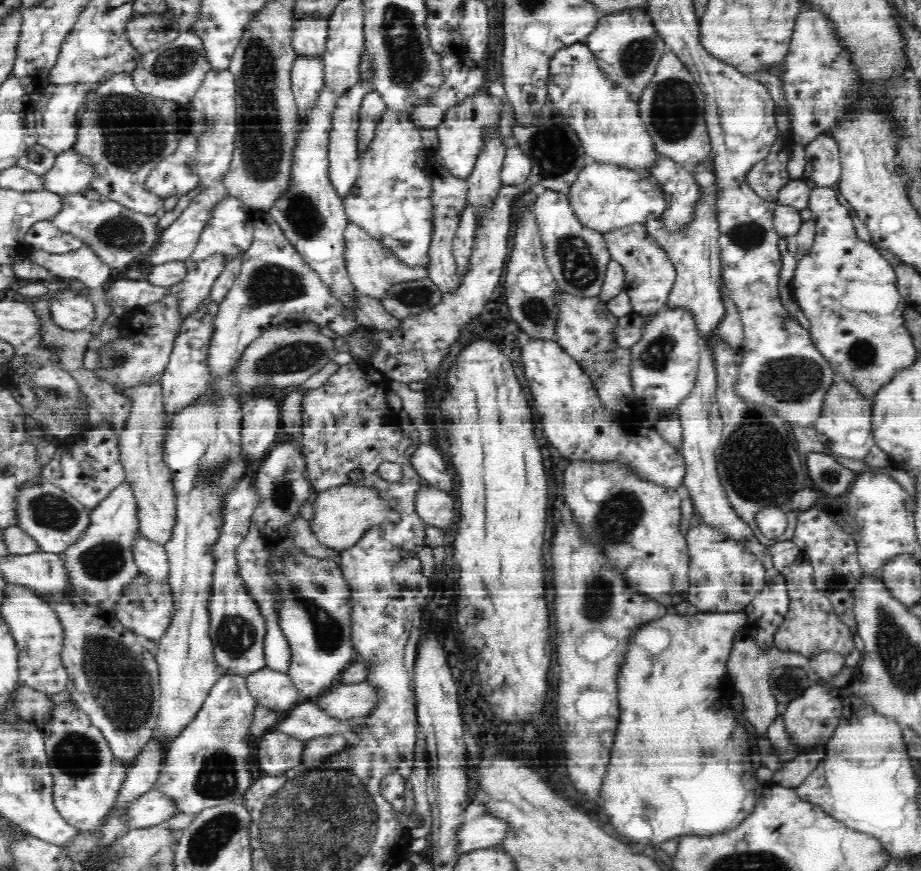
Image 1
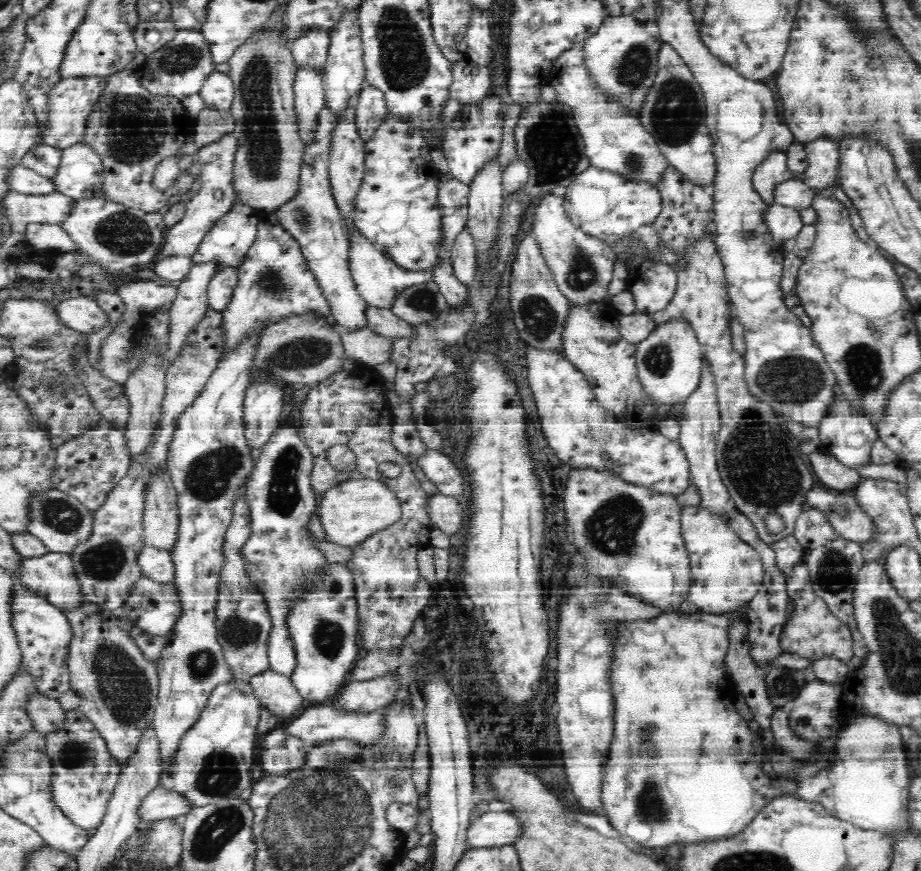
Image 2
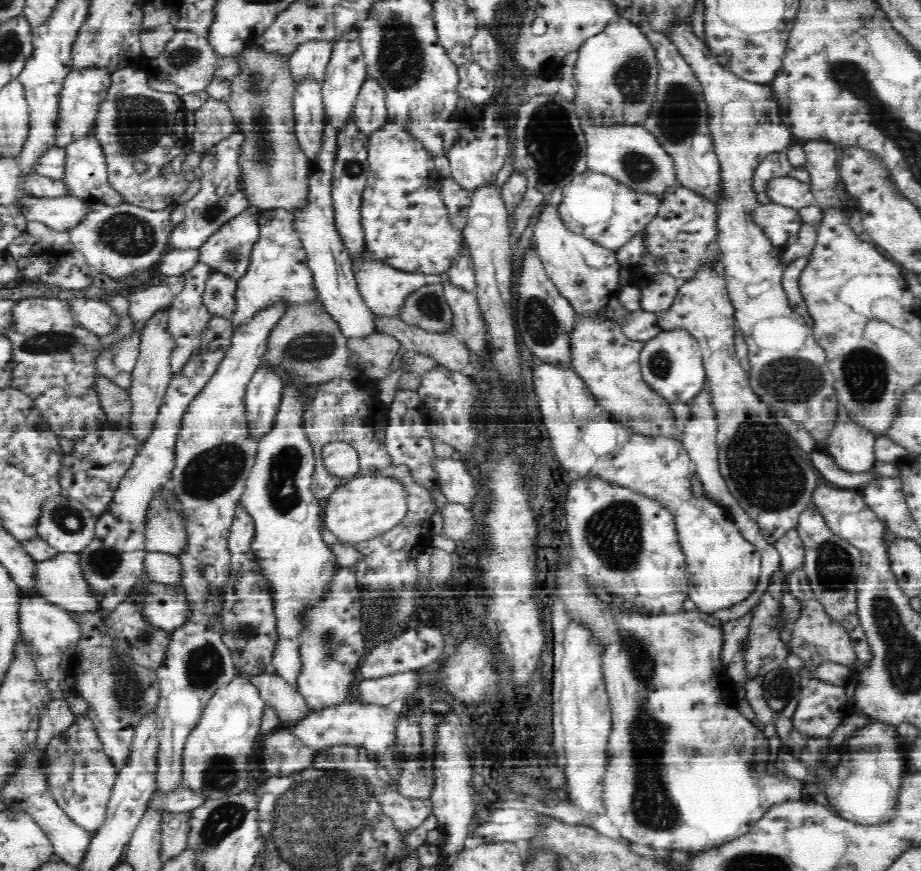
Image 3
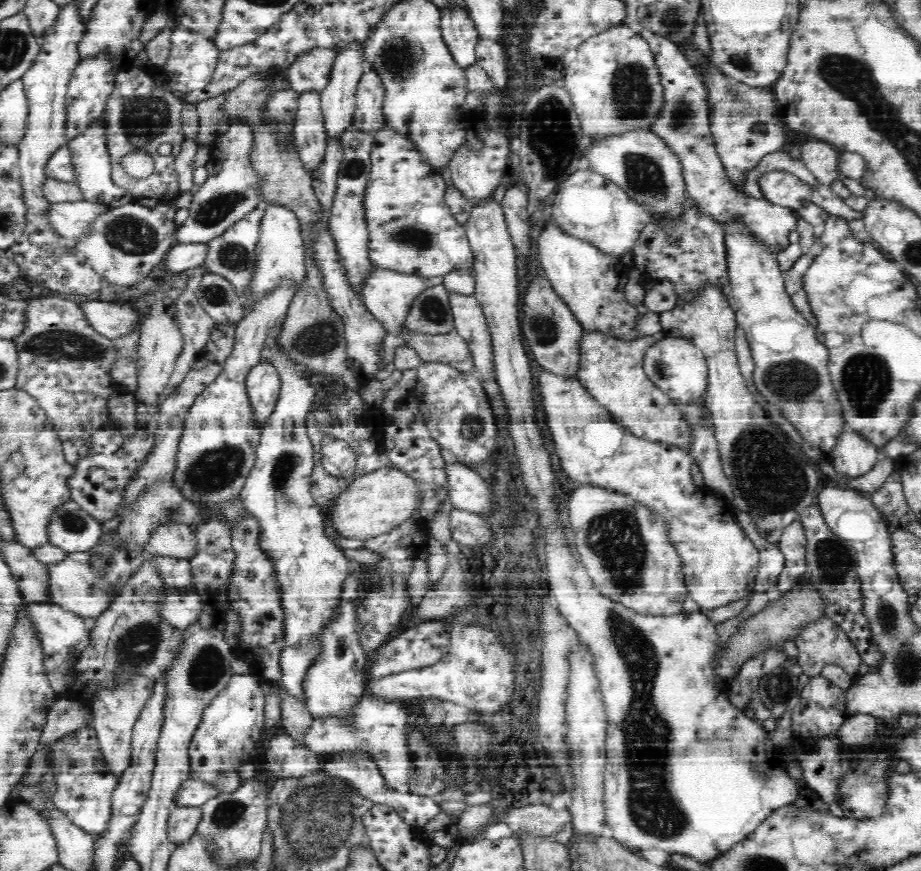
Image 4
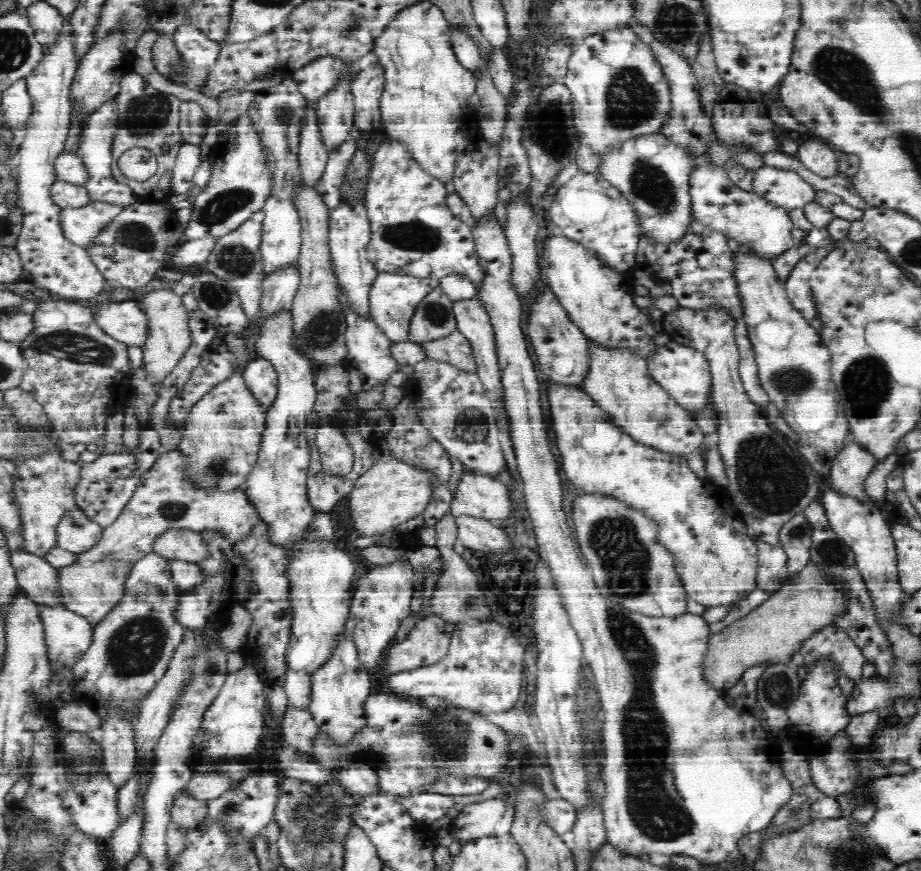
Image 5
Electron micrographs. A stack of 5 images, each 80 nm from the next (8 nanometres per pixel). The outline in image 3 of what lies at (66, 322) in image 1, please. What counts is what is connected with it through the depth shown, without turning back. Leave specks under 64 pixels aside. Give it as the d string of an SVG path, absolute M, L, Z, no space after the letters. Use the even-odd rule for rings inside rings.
M76 298L68 303L72 307L76 325L80 323L82 327L100 336L112 334L122 322L122 316L116 314L116 310L110 308L103 298Z

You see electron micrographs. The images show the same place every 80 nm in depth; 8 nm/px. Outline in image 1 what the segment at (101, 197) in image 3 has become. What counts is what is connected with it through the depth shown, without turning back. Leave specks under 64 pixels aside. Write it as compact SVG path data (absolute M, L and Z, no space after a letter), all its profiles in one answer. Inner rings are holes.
M70 149L58 153L56 164L42 178L46 190L68 197L92 189L90 182L96 178L96 167L90 157Z

